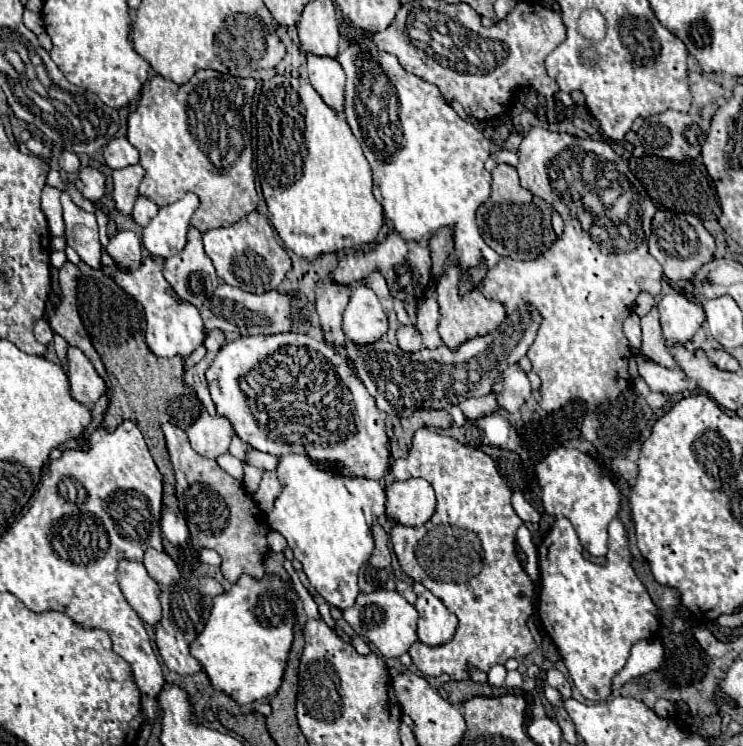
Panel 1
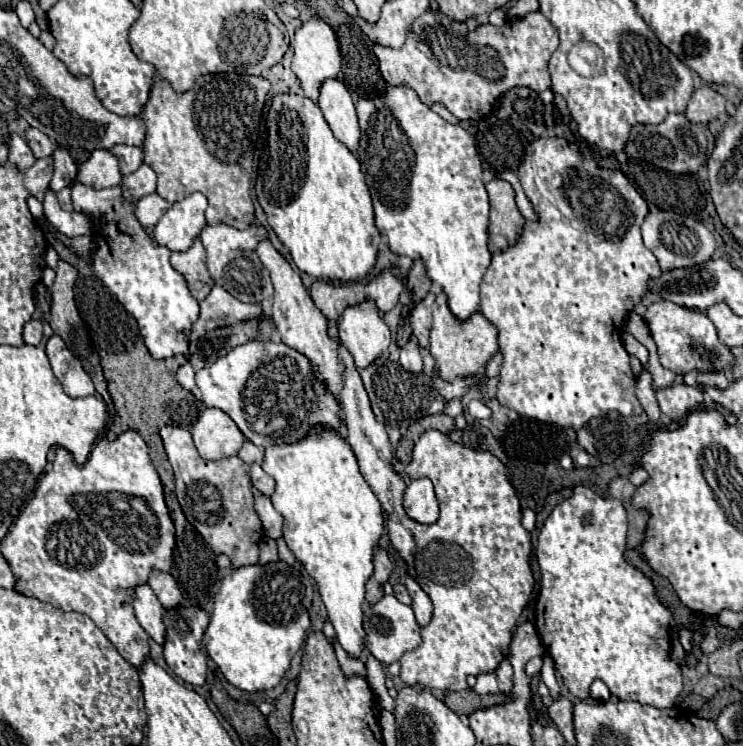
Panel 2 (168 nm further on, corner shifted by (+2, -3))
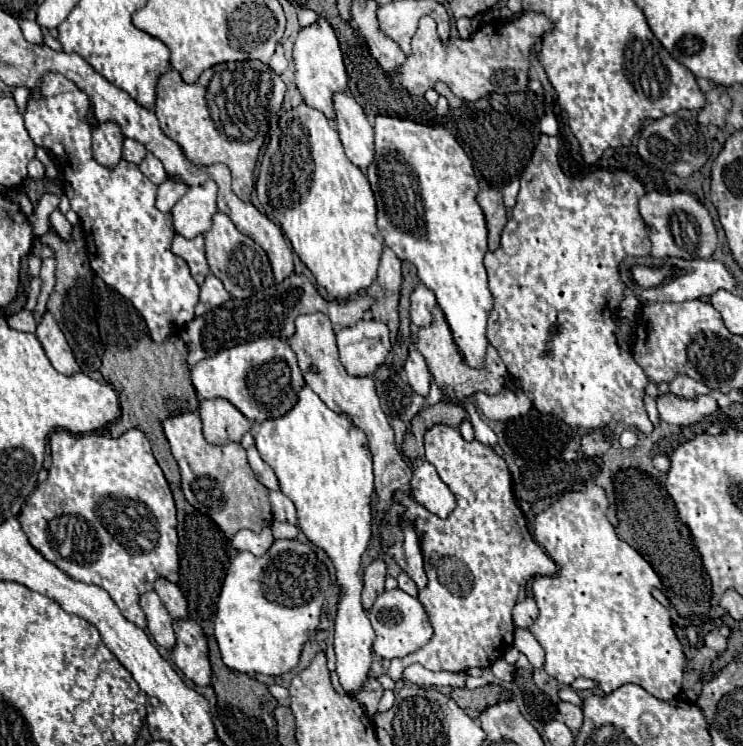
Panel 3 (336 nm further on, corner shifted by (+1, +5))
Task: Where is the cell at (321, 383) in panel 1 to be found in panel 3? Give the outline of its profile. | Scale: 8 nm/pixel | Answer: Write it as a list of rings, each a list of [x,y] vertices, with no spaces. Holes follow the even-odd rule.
[[[279,337],[257,339],[225,349],[211,359],[199,361],[191,369],[191,377],[197,393],[203,399],[227,399],[249,421],[255,423],[279,419],[289,413],[299,399],[301,387],[305,385],[293,349],[285,339]]]

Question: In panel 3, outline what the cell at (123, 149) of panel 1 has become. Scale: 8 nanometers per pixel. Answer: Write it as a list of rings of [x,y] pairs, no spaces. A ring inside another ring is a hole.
[[[125,139],[125,145],[123,145],[123,159],[129,161],[129,163],[139,163],[143,157],[145,157],[145,147],[139,143],[139,141],[133,141],[133,139]]]

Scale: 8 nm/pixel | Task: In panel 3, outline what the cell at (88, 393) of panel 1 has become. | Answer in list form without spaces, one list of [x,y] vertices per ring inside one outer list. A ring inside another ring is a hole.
[[[49,313],[43,315],[41,323],[37,325],[37,333],[35,335],[39,337],[39,341],[41,341],[45,353],[49,357],[49,361],[51,361],[51,365],[59,373],[75,375],[75,373],[81,371],[77,361],[75,361],[75,357],[73,357],[73,351],[69,349],[69,345],[65,341],[65,335],[61,333],[61,329],[57,327],[55,319]]]

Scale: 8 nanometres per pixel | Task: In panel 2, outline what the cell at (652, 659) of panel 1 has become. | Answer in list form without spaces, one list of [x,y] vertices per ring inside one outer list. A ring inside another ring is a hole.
[[[594,681],[590,685],[590,697],[596,699],[596,701],[608,701],[610,699],[610,693],[606,691],[606,685],[602,681]]]

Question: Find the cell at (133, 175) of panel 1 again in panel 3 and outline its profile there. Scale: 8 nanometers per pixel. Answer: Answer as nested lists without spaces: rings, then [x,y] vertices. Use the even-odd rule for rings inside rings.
[[[147,153],[147,157],[139,163],[139,169],[155,185],[159,185],[159,183],[163,183],[167,179],[167,173],[165,173],[161,161],[155,155],[151,155],[151,153]]]

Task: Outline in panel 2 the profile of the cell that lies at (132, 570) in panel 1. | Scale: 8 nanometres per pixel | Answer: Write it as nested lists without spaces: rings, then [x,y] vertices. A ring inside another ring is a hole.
[[[140,585],[136,587],[134,593],[134,613],[138,623],[144,627],[144,631],[158,643],[162,645],[166,639],[166,629],[162,623],[162,613],[164,607],[150,589],[150,585]]]

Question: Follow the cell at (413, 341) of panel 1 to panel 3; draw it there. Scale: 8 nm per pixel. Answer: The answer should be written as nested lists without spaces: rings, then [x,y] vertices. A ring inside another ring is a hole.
[[[415,347],[409,349],[407,361],[405,361],[405,371],[407,371],[407,379],[409,379],[411,387],[413,387],[413,391],[427,397],[427,393],[429,393],[429,377],[431,375],[429,375],[429,367],[427,367],[423,355]]]

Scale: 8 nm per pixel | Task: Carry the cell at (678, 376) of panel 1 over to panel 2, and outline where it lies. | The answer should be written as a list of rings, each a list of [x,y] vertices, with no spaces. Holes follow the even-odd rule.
[[[684,383],[656,391],[656,399],[658,399],[660,411],[670,421],[680,421],[690,411],[694,411],[696,407],[700,407],[704,403],[702,391],[694,389],[694,387],[688,387]]]

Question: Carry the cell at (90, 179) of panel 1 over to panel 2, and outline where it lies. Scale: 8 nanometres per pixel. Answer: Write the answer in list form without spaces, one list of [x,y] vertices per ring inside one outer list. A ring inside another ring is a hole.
[[[94,149],[92,155],[78,167],[78,181],[94,189],[118,185],[122,181],[118,159],[106,149]]]

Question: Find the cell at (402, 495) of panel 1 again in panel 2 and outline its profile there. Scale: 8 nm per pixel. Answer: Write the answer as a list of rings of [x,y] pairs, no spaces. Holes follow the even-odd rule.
[[[414,479],[408,483],[404,493],[404,509],[410,519],[418,523],[436,523],[438,501],[430,479]]]

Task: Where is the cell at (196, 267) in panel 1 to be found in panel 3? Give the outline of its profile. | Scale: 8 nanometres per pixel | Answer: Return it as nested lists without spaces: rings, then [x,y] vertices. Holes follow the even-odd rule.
[[[175,235],[173,253],[187,261],[193,279],[201,285],[205,281],[205,277],[209,275],[209,265],[207,265],[207,259],[205,259],[203,235],[197,235],[195,239],[183,239],[181,235]]]

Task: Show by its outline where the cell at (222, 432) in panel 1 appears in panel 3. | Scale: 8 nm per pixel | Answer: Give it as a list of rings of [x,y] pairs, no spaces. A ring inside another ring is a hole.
[[[225,399],[203,401],[199,407],[199,415],[203,423],[203,437],[207,443],[213,445],[227,445],[233,441],[241,441],[241,437],[253,425]]]

